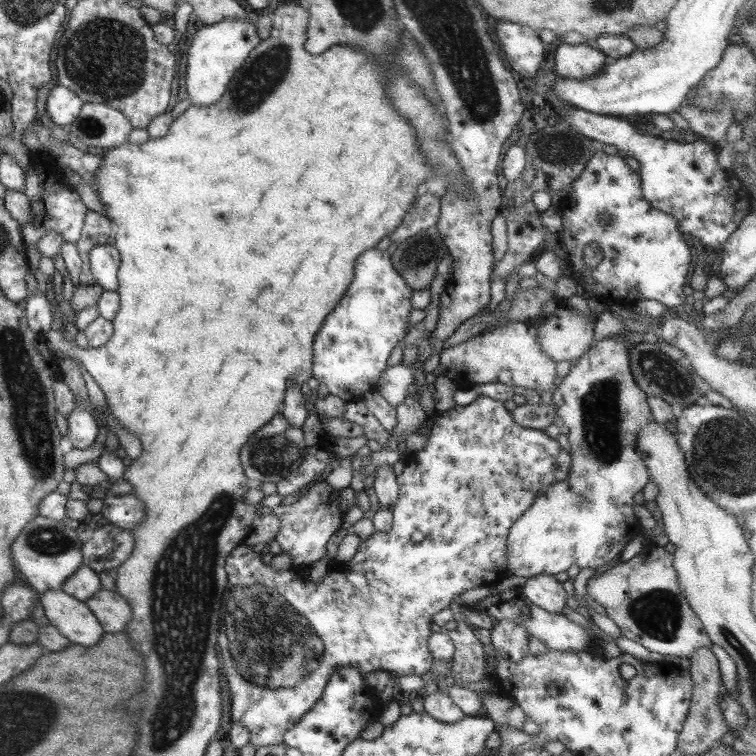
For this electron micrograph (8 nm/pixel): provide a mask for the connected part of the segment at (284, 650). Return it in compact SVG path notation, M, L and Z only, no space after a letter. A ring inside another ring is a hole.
M478 395L471 403L465 406L453 405L445 411L438 411L432 420L429 434L425 437L421 450L404 455L406 464L399 475L396 476L398 484L398 497L392 508L392 526L387 532L375 531L366 540L359 542L357 552L349 563L334 562L335 568L327 568L321 581L313 583L307 573L298 574L292 569L275 572L261 561L261 554L253 552L246 545L240 545L225 559L225 574L227 584L223 594L221 610L219 610L219 624L217 644L219 644L219 664L223 666L221 673L227 681L227 692L230 692L231 710L229 718L248 728L250 739L248 742L257 747L280 744L285 732L319 700L325 683L337 671L337 668L355 668L359 674L385 671L395 678L404 675L426 677L433 657L427 648L427 637L432 633L434 626L431 616L440 610L447 609L450 601L455 601L465 591L476 586L492 586L507 576L506 540L511 525L527 511L535 500L539 490L547 488L550 484L565 480L570 472L570 454L561 449L557 441L549 438L544 431L523 428L513 422L509 410L503 407L501 401L487 396Z

